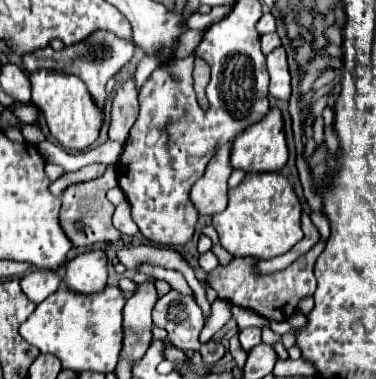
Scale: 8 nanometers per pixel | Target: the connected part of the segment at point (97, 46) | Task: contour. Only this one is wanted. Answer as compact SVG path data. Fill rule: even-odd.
M96 31L86 41L78 43L78 45L64 47L62 51L54 51L50 47L38 49L38 51L34 51L30 55L24 55L22 61L24 61L24 69L28 73L40 71L40 69L50 69L50 71L64 71L64 73L72 73L72 75L80 77L86 83L86 87L88 87L94 103L98 107L104 107L106 105L106 99L108 99L104 87L106 87L108 79L120 69L120 43L122 43L122 65L124 65L124 63L128 63L132 59L134 45L128 43L128 41L124 41L124 39L120 41L116 35L112 35L108 31Z

